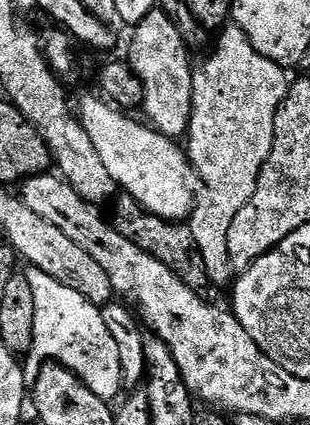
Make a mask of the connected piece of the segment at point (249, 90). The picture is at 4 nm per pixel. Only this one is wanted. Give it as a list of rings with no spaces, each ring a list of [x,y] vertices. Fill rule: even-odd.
[[[224,26],[219,36],[211,60],[203,67],[211,92],[194,114],[195,140],[189,146],[189,158],[205,188],[197,215],[207,215],[207,219],[198,218],[194,232],[207,266],[207,277],[212,284],[230,284],[229,243],[219,227],[234,226],[241,209],[245,209],[256,193],[275,150],[275,118],[287,100],[289,81],[287,83],[287,75],[283,72],[286,71],[284,64],[260,53],[258,46],[239,26]]]

